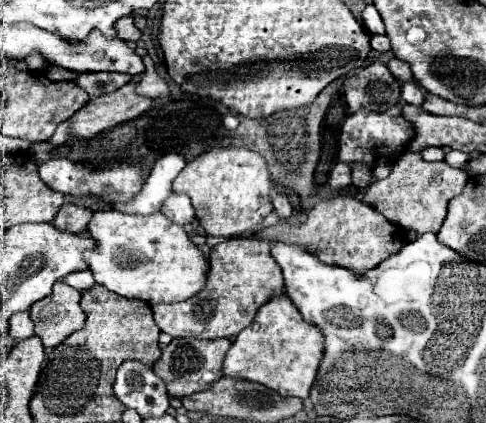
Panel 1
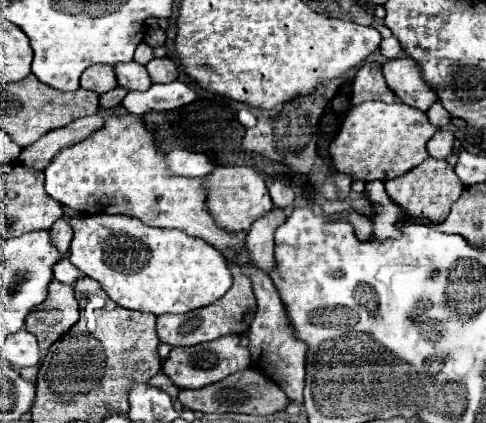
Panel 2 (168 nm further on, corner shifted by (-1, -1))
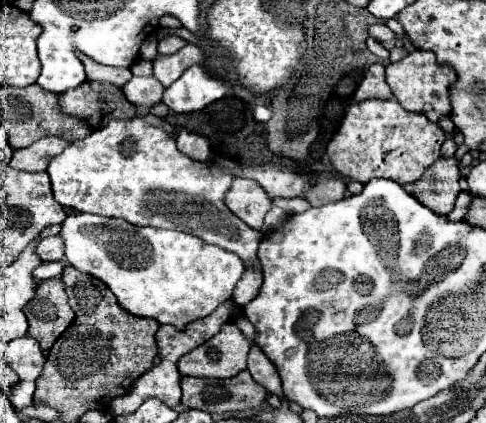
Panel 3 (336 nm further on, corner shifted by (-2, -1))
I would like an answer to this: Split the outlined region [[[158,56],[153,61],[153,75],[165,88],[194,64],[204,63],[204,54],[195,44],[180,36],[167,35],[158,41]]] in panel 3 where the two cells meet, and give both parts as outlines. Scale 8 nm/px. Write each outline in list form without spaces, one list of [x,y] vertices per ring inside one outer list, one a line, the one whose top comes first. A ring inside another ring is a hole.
[[[167,35],[164,38],[159,39],[158,41],[158,53],[171,55],[183,48],[186,45],[187,41],[183,40],[180,36]]]
[[[186,43],[174,54],[158,54],[153,61],[153,75],[165,88],[168,88],[190,66],[204,63],[204,57],[197,45]]]

